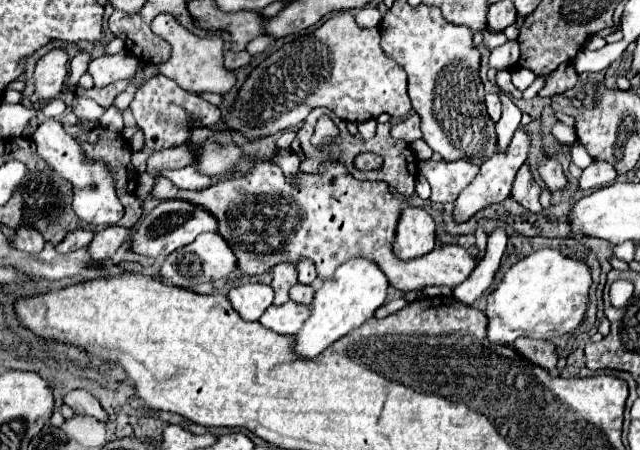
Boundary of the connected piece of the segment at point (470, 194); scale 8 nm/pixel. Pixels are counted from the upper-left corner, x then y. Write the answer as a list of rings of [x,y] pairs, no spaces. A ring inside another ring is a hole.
[[[519,126],[517,132],[515,132],[513,138],[511,138],[511,144],[509,144],[505,150],[497,152],[495,156],[491,156],[491,158],[481,166],[477,178],[459,194],[459,198],[457,198],[457,202],[455,202],[455,218],[457,218],[459,222],[471,218],[475,212],[483,210],[483,208],[489,206],[489,204],[501,202],[503,198],[507,198],[507,196],[511,194],[513,178],[515,178],[517,170],[521,168],[521,164],[527,160],[529,146],[531,146],[531,134],[529,134],[523,126]]]

